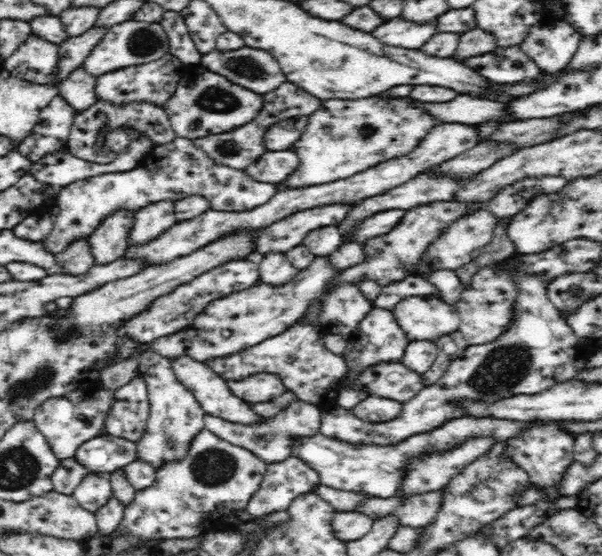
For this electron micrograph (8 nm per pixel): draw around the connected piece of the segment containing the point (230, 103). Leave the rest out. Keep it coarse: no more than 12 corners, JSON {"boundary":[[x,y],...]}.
{"boundary":[[190,65],[162,106],[177,136],[251,122],[262,95]]}

